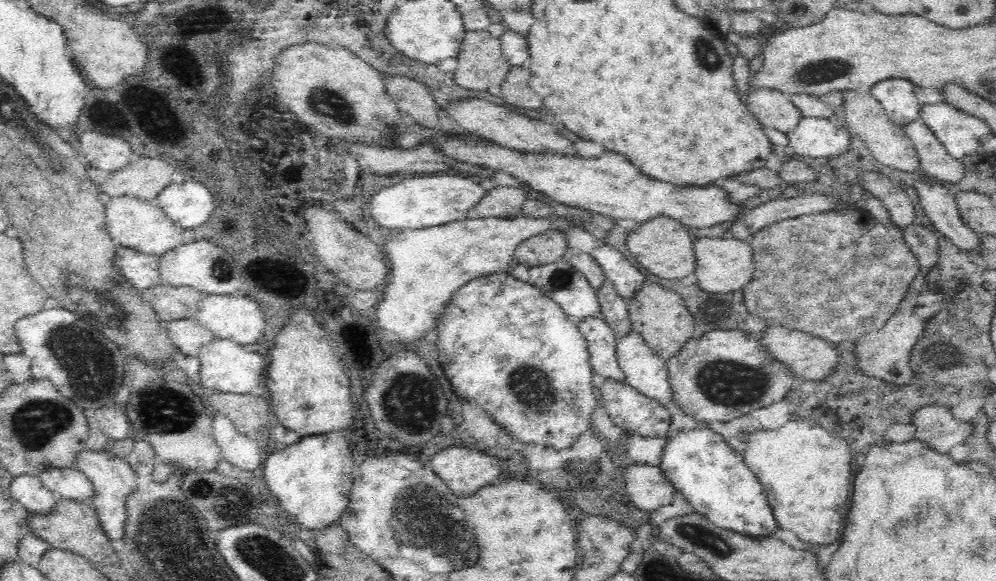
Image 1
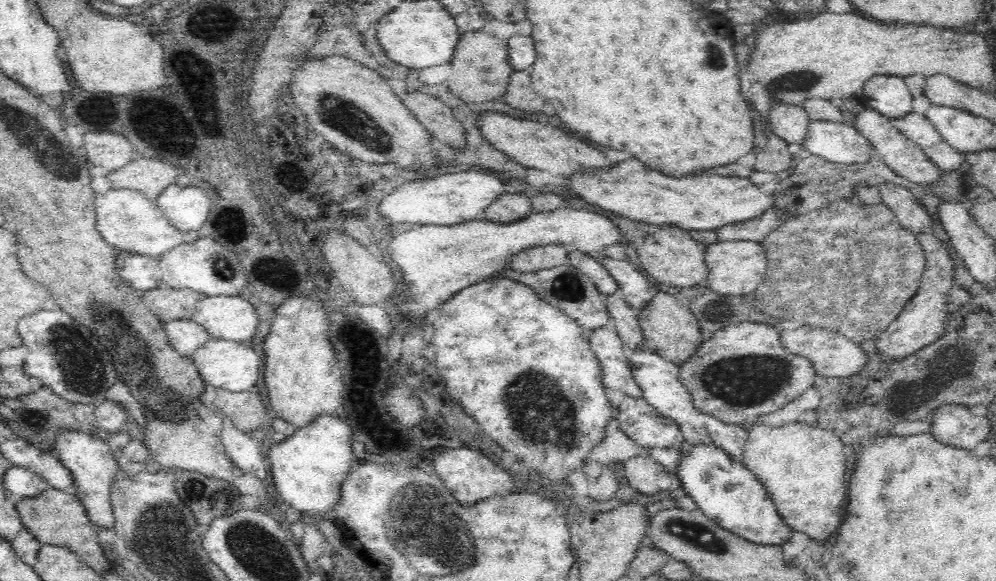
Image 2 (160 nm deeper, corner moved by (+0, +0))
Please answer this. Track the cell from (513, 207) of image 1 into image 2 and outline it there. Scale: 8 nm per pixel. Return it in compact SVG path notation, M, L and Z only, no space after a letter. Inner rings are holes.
M521 192L502 193L480 215L487 221L509 222L523 219L533 213L529 197Z

